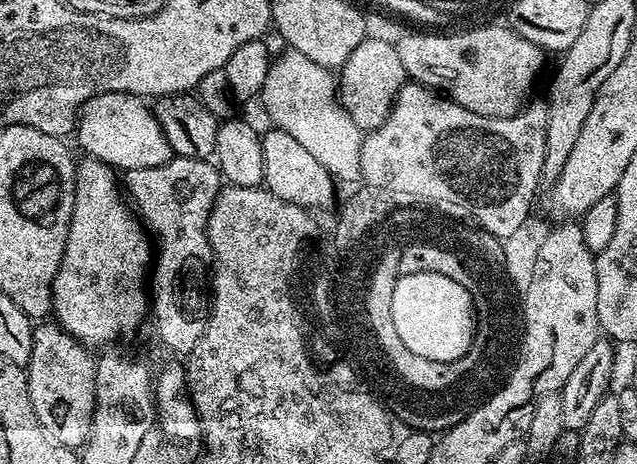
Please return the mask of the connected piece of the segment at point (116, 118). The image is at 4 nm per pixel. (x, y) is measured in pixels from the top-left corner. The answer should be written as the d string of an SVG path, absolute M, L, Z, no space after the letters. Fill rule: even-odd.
M107 92L86 102L79 111L76 138L88 157L107 163L117 172L159 168L159 164L167 164L175 157L156 113L138 94Z

